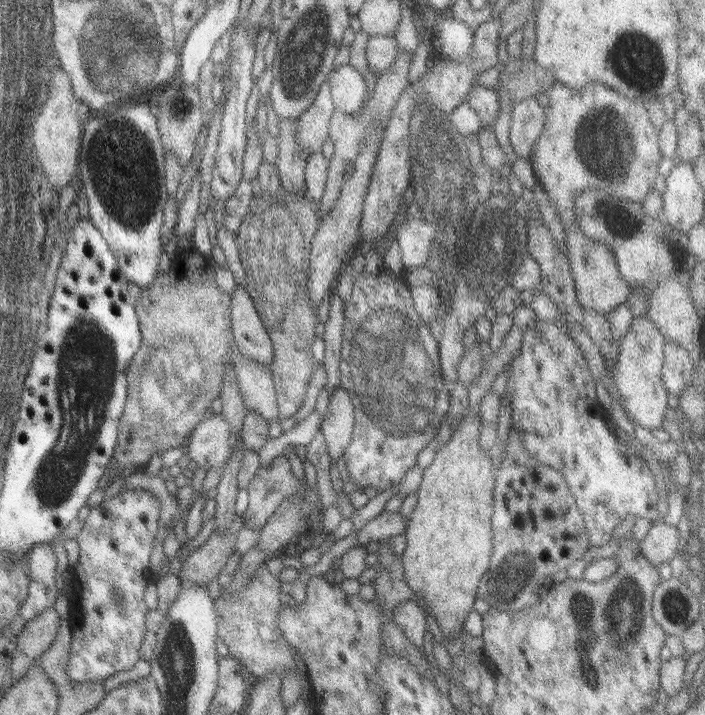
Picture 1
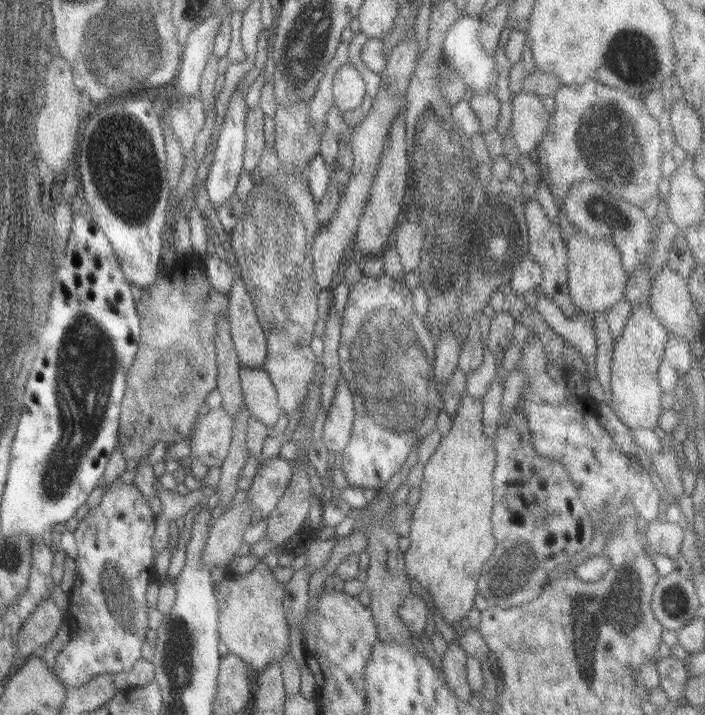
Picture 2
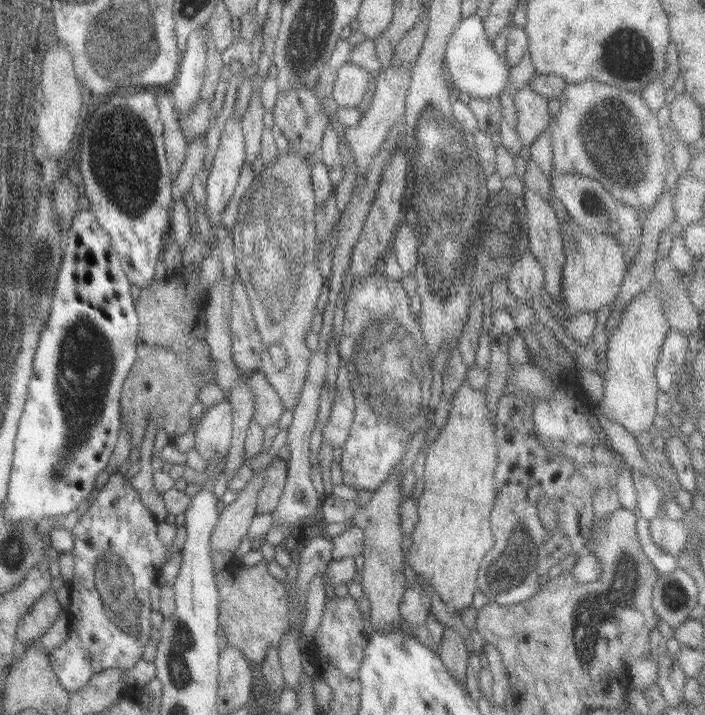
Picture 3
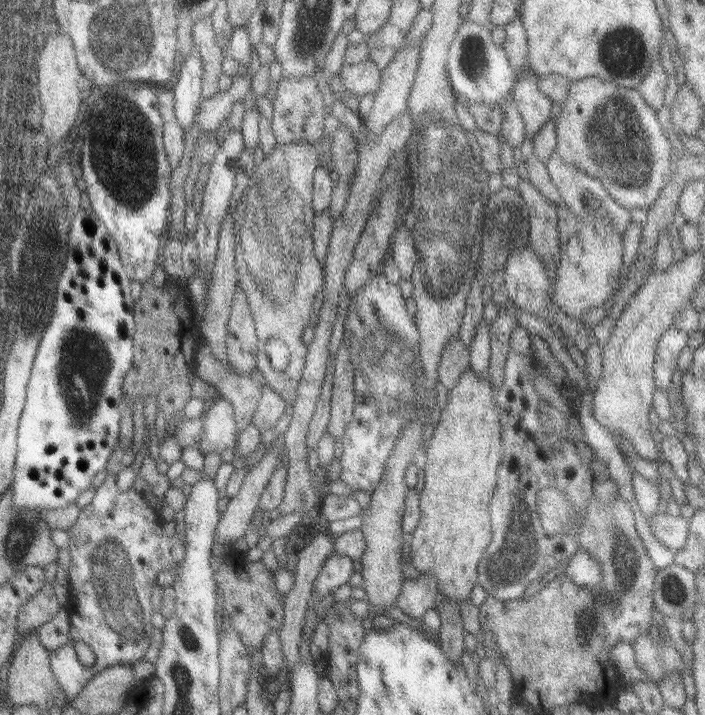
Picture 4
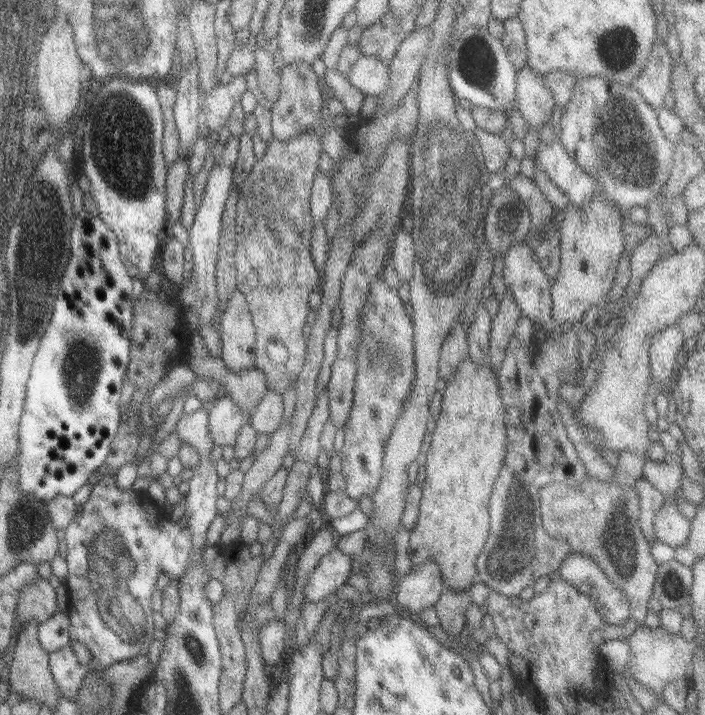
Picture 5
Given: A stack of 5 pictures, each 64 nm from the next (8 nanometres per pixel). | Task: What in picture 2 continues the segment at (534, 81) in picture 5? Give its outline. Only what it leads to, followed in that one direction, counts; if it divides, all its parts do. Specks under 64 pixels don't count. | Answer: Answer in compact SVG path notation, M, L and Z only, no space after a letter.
M519 91L511 100L510 137L521 156L527 156L543 138L549 113L536 94Z

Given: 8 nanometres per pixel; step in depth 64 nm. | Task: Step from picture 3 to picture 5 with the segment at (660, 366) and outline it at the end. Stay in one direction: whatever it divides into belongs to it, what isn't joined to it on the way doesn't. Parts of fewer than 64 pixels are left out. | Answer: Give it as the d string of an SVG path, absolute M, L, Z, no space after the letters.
M675 324L653 335L648 350L649 370L657 386L668 385L671 377L676 373L673 366L676 362L675 356L681 350L684 339Z

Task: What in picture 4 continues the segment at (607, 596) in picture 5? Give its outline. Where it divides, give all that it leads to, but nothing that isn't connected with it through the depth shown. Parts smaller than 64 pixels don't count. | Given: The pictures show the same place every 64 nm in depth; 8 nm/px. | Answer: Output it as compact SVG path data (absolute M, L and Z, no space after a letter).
M580 550L569 557L567 565L563 571L560 571L560 575L588 590L599 587L599 582L601 582L599 563L587 552Z

